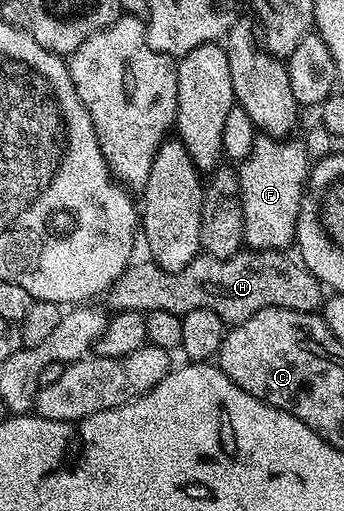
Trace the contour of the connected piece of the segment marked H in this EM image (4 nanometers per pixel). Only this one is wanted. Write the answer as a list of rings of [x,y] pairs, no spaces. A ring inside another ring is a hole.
[[[277,250],[241,252],[226,260],[198,256],[177,274],[166,272],[151,260],[133,261],[108,287],[106,306],[112,312],[165,310],[181,316],[206,308],[210,312],[218,312],[226,324],[250,320],[250,316],[262,312],[262,308],[319,311],[326,297],[320,279],[299,261],[291,262],[284,257],[288,256]]]

